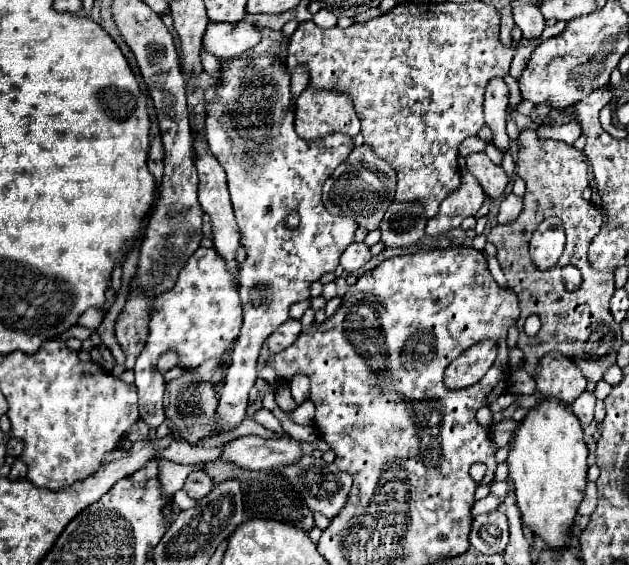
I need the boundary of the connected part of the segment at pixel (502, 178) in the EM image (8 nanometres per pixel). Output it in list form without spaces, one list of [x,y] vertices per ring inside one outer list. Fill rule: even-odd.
[[[483,151],[469,155],[465,161],[467,161],[467,167],[469,167],[469,173],[475,175],[475,179],[481,183],[485,193],[491,195],[493,199],[501,197],[503,189],[509,183],[505,169],[501,165],[495,165]]]

